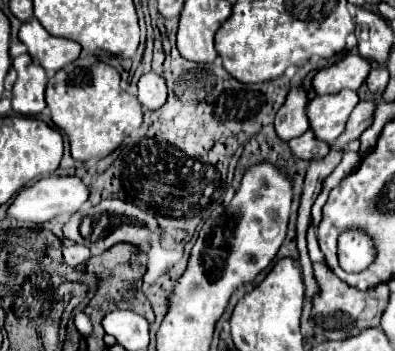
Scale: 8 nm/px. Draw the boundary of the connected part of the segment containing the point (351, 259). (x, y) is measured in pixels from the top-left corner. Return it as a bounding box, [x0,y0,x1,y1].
[339,230,373,272]

